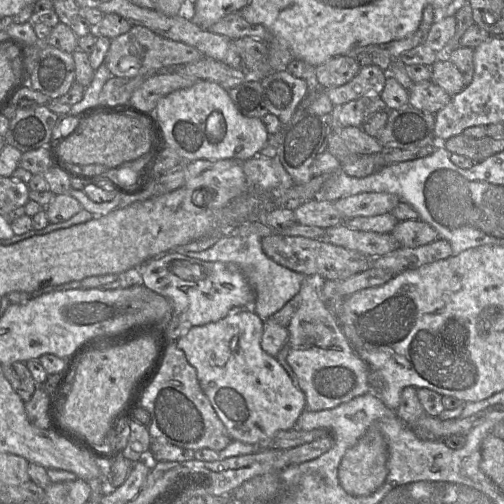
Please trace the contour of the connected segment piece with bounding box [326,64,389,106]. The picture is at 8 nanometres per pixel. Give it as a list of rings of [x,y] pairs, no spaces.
[[[374,64],[364,66],[349,82],[342,86],[329,88],[326,92],[334,106],[369,94],[381,94],[388,75]]]

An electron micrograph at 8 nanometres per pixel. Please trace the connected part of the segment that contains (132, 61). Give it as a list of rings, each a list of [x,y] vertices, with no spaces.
[[[133,25],[126,33],[111,39],[104,64],[113,76],[134,77],[195,62],[203,57],[204,54],[193,46],[165,38],[145,26]]]

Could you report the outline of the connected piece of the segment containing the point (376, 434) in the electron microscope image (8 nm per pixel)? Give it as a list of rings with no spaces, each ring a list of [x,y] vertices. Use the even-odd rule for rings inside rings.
[[[372,425],[342,457],[338,468],[341,487],[351,496],[369,496],[385,482],[388,449],[380,428]]]

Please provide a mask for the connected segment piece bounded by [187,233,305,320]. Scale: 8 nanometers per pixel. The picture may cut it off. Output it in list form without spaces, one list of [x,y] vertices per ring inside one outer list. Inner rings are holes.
[[[223,234],[211,248],[200,252],[187,252],[187,256],[205,262],[222,262],[239,269],[254,292],[252,309],[262,320],[270,318],[299,293],[305,279],[304,274],[290,270],[269,258],[262,249],[263,238],[256,234]]]

